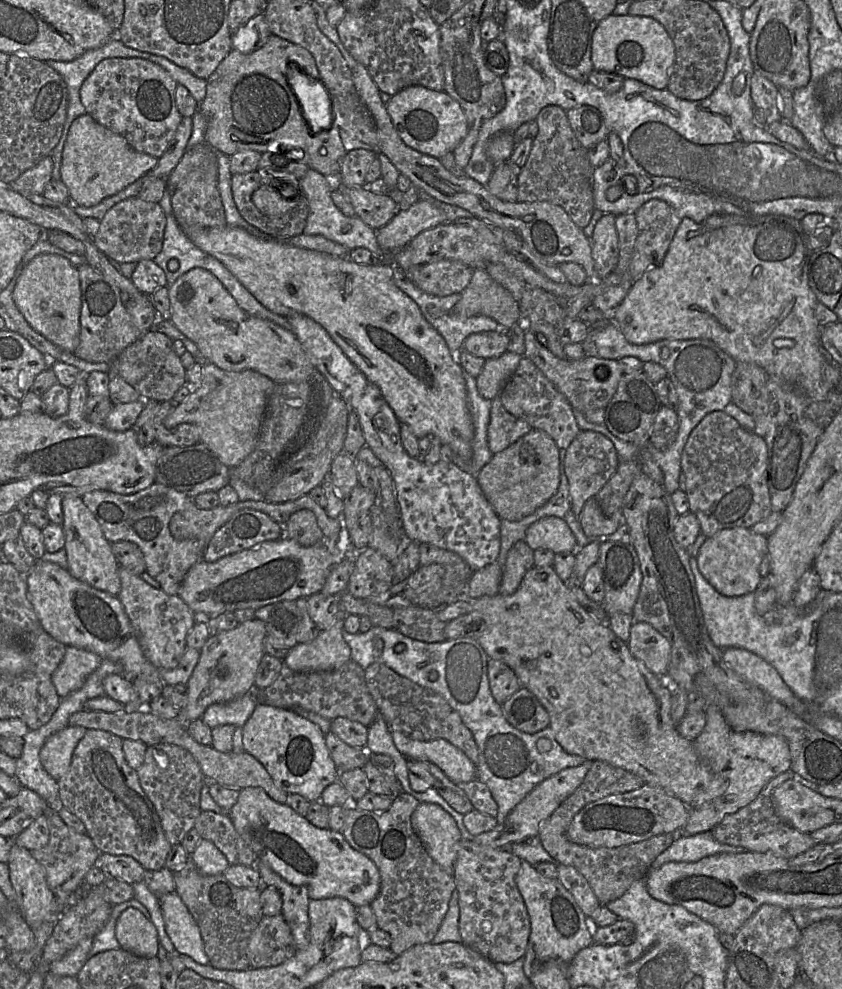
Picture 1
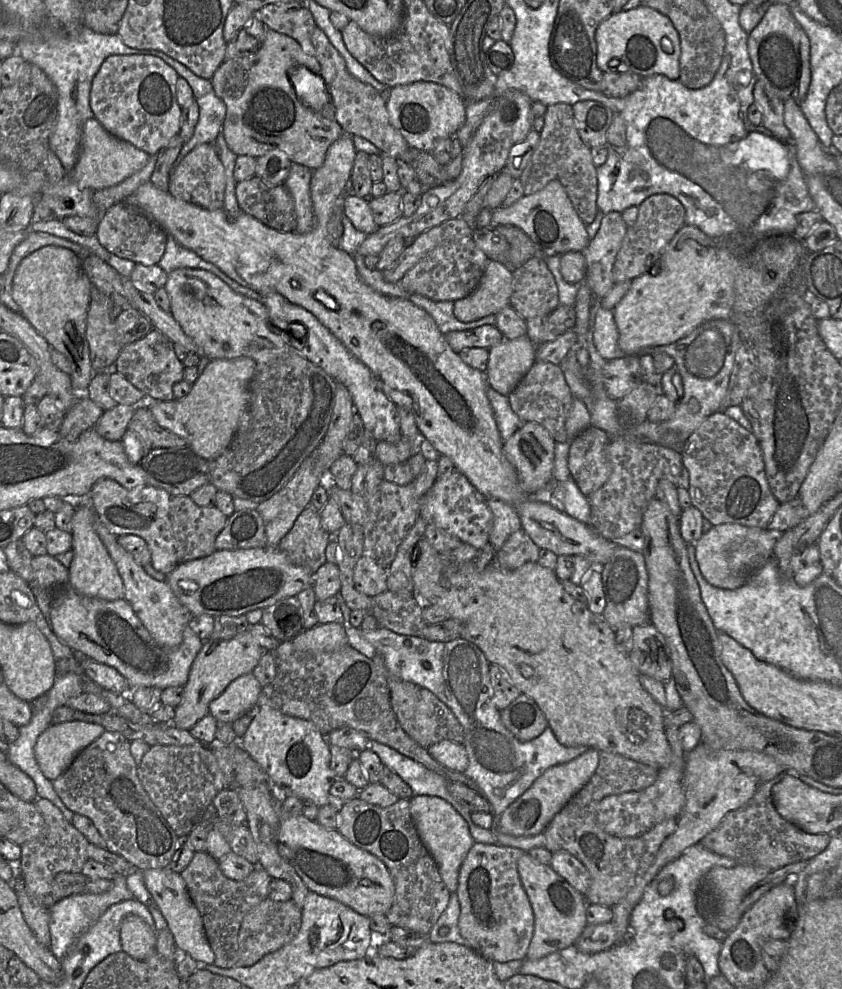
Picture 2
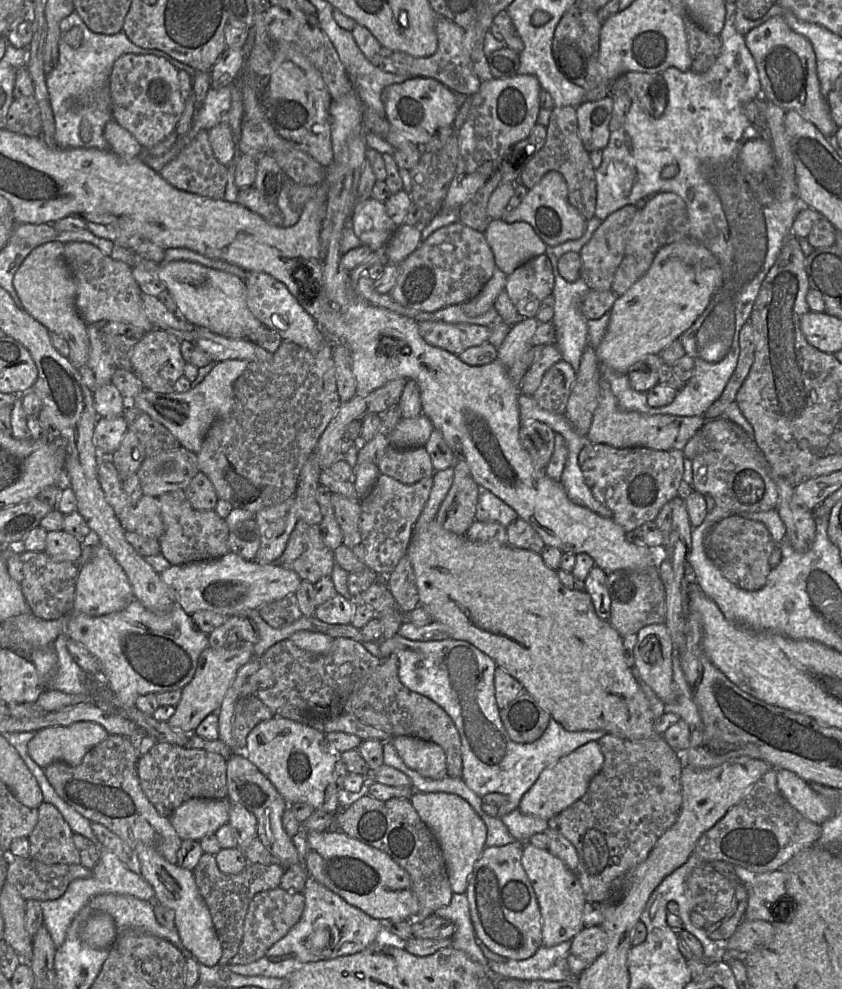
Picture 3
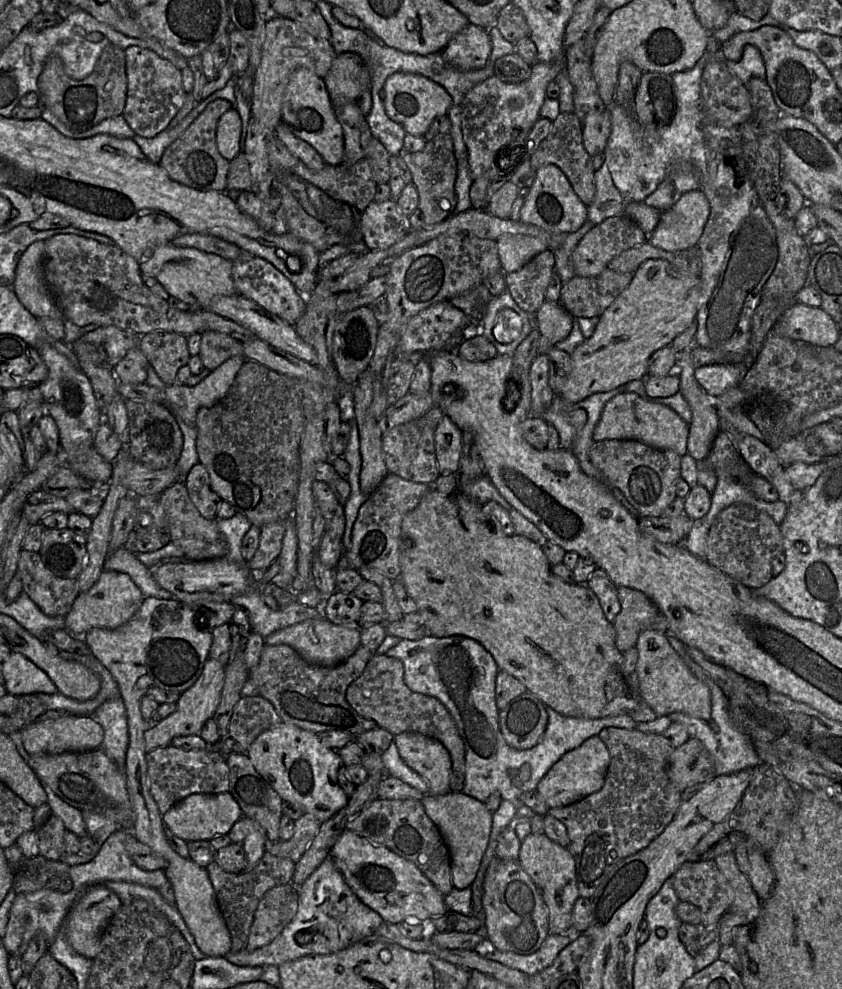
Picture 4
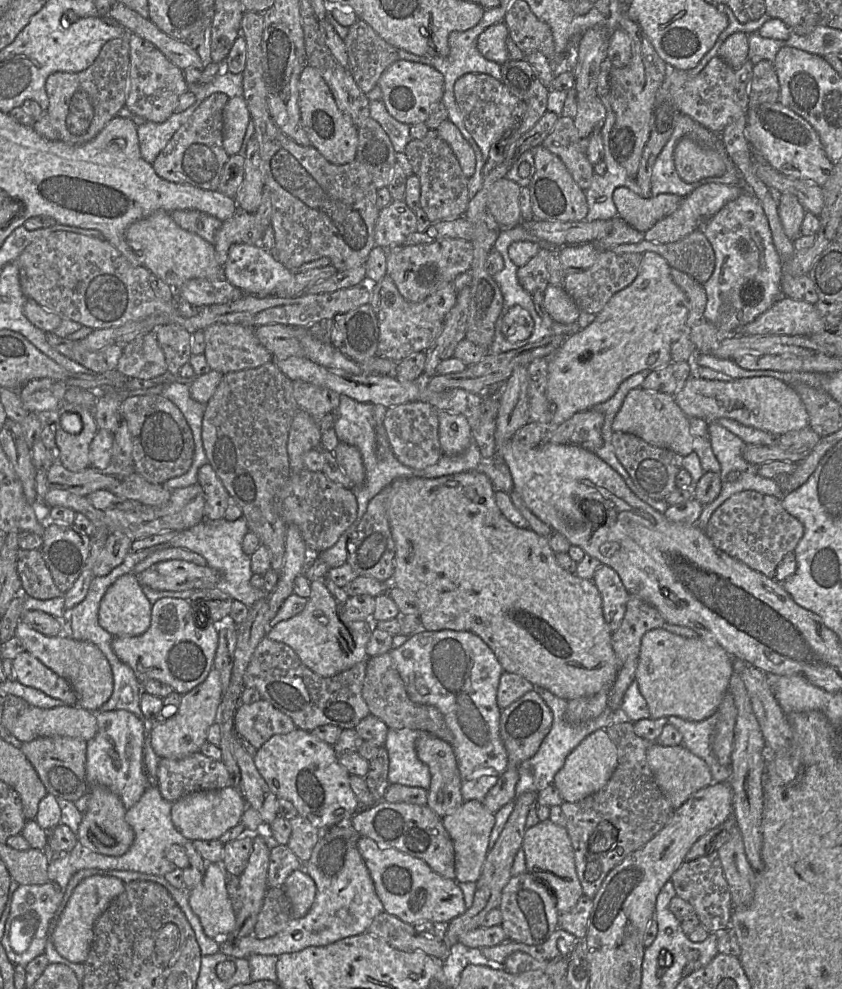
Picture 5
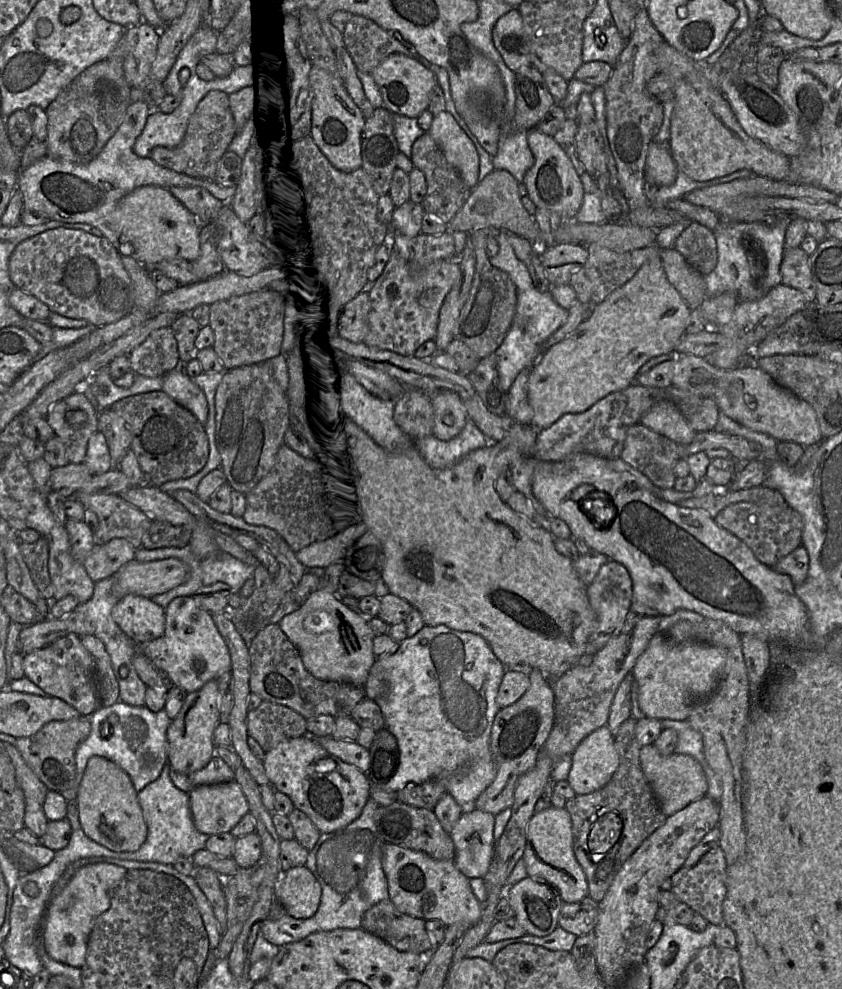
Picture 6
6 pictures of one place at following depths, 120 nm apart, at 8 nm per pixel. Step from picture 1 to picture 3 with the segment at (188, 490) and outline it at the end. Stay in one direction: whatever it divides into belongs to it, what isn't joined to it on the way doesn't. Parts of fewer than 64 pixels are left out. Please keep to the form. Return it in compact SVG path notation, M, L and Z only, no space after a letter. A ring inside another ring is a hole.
M180 447L147 457L137 475L143 494L159 497L171 491L184 491L198 472L196 454Z

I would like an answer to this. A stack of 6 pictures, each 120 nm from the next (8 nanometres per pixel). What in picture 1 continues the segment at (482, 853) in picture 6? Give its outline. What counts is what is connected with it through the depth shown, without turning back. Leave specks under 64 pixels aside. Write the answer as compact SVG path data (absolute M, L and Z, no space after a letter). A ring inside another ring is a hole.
M420 803L411 823L428 854L453 876L458 843L462 839L453 817L437 804Z

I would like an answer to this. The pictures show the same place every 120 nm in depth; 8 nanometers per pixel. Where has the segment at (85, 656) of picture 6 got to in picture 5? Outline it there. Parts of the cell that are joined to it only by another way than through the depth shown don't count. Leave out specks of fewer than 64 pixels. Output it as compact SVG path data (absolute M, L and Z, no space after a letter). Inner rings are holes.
M29 652L20 653L12 663L15 680L19 683L38 689L66 705L77 705L76 694L69 683Z

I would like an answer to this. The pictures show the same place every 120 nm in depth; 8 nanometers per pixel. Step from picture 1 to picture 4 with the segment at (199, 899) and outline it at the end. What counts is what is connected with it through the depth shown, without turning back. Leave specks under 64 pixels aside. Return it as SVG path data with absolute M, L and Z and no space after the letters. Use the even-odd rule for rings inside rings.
M265 852L257 866L248 872L239 874L226 872L216 860L206 867L206 871L214 888L218 908L231 935L230 952L235 953L245 949L247 945L254 915L263 895L273 887L291 883L295 863L288 858Z

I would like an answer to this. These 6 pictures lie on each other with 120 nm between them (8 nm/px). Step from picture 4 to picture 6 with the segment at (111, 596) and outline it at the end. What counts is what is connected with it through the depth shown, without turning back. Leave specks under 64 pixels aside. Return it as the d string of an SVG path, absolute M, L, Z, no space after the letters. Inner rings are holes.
M124 596L114 605L111 616L120 630L135 644L155 640L165 631L165 608L143 596Z

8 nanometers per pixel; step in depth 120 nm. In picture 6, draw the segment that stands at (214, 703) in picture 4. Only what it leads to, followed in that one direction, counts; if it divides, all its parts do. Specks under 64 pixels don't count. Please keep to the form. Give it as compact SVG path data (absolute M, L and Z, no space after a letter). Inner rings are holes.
M210 680L199 690L186 695L182 708L167 729L167 759L172 770L189 775L205 767L215 754L213 732L220 722L217 680Z

